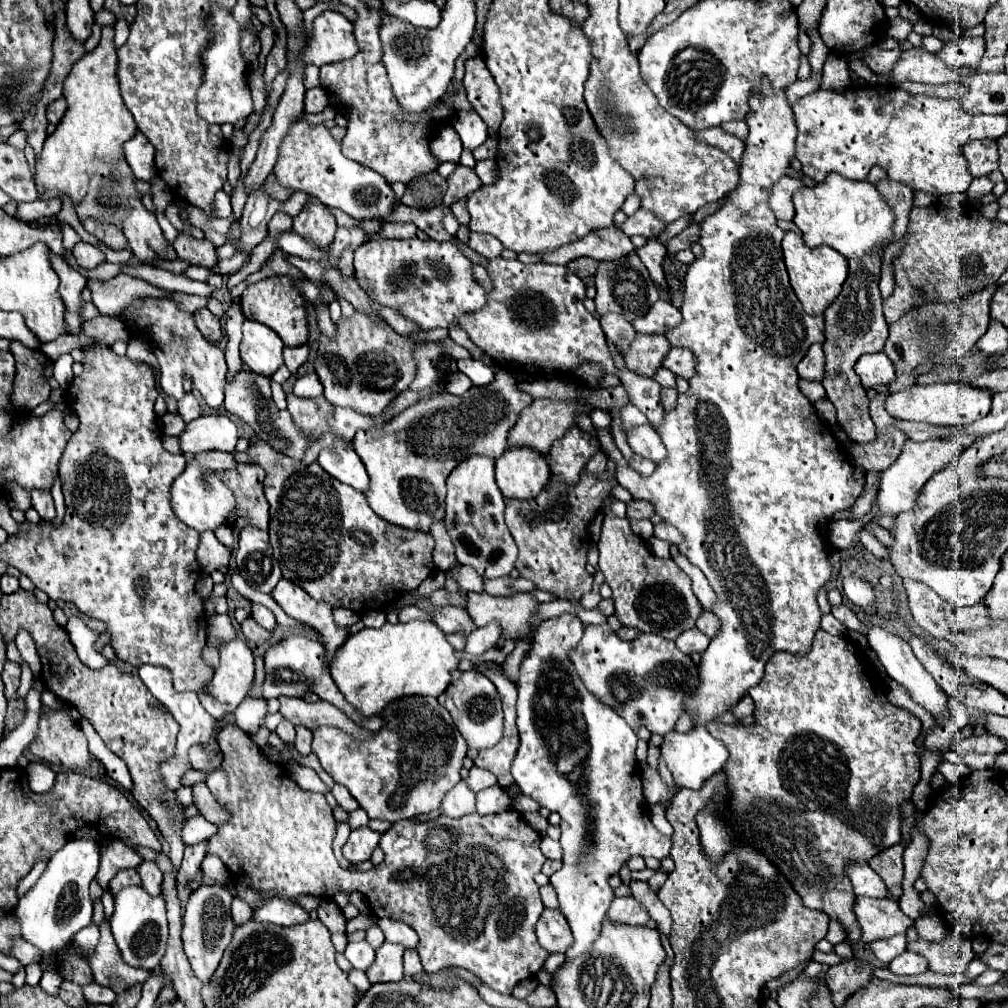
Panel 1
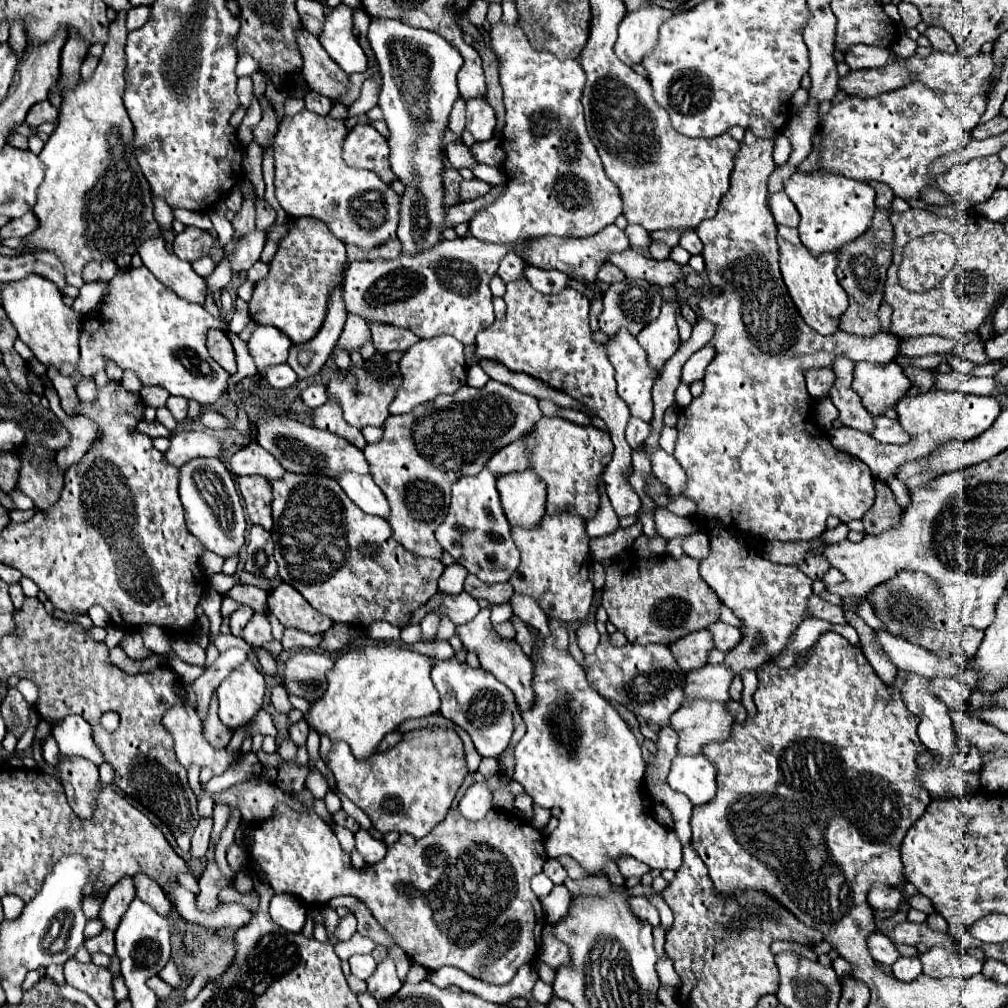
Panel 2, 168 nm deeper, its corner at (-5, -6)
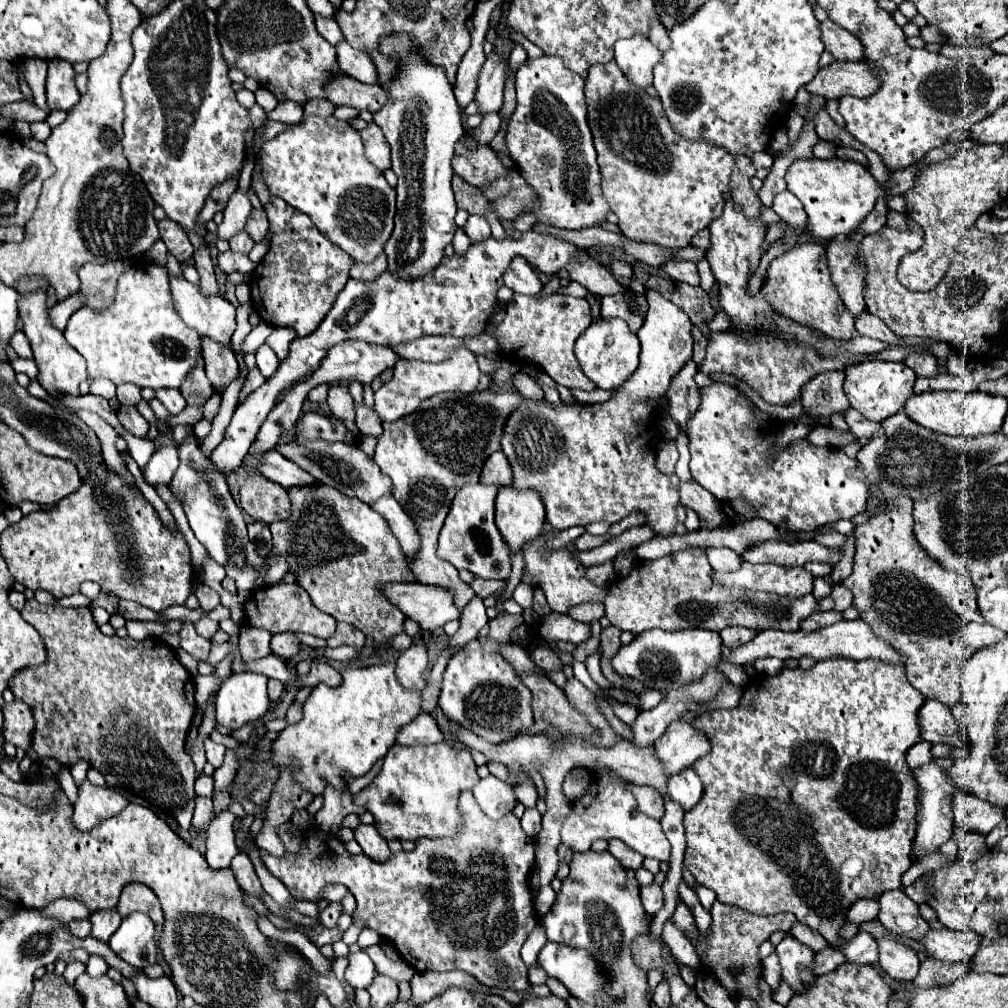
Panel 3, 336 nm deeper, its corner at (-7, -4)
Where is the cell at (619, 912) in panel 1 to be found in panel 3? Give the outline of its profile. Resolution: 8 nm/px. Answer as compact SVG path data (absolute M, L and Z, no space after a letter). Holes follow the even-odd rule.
M657 884L643 886L641 888L641 902L643 902L645 912L655 916L663 908L663 892L661 892L661 886L657 886Z

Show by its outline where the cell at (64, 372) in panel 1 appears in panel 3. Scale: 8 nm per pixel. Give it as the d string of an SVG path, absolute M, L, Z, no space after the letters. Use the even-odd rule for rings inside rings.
M153 262L147 264L137 264L131 266L119 280L117 284L117 296L111 308L107 312L95 314L89 308L77 310L65 328L65 338L67 342L87 360L88 378L80 384L80 393L89 393L90 378L107 378L113 384L123 384L123 382L133 382L141 388L179 388L183 378L195 368L195 358L201 348L201 336L193 332L177 314L173 308L173 298L171 298L171 288L169 288L169 272L165 266L157 266Z

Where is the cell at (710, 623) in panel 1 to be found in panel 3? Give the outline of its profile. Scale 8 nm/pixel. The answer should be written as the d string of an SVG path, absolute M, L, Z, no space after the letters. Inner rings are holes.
M731 626L731 628L725 628L719 632L721 638L723 638L723 644L727 648L737 648L741 644L747 644L749 640L753 640L753 636L757 634L755 630L749 630L749 628L739 628L739 626Z

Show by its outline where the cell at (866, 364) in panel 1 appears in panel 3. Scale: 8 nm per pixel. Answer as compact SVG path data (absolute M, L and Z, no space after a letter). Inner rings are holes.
M871 360L871 362L855 364L847 370L843 390L845 390L845 396L849 398L851 408L859 410L867 420L883 422L885 418L899 412L905 406L907 398L913 396L915 378L917 378L915 372L909 366L905 366L903 362L877 362L877 360Z

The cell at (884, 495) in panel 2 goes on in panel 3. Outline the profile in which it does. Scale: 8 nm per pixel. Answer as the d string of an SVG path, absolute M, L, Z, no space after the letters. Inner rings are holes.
M897 498L889 502L887 512L873 516L865 524L855 528L853 574L845 578L843 584L853 592L853 608L857 608L859 620L869 624L881 640L885 640L891 648L905 656L903 668L909 682L925 698L933 698L945 706L953 706L959 702L961 696L959 680L965 660L969 660L975 652L1001 642L1007 634L985 622L985 618L981 616L975 592L969 592L969 574L961 576L953 570L941 568L937 560L923 552L913 532L911 510L913 502L909 498Z

